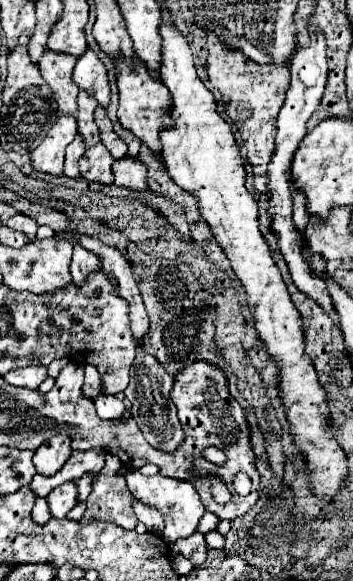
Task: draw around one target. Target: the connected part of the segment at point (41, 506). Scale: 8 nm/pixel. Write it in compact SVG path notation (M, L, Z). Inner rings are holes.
M37 499L37 503L35 503L35 507L33 507L33 519L39 523L39 525L43 525L43 523L47 523L49 519L51 519L51 513L47 511L47 501L45 499Z

